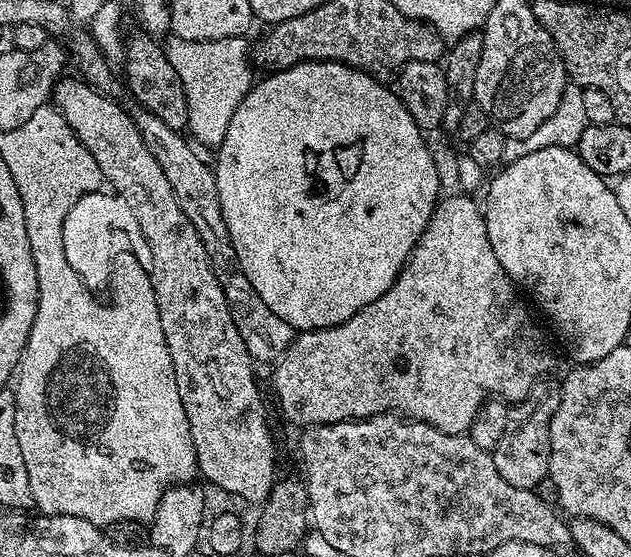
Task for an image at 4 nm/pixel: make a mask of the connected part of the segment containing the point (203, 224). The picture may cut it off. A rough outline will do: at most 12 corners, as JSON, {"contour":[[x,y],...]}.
{"contour":[[134,112],[205,246],[245,349],[274,364],[295,330],[245,277],[212,164],[186,134]]}

